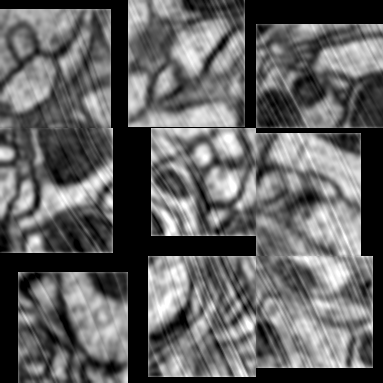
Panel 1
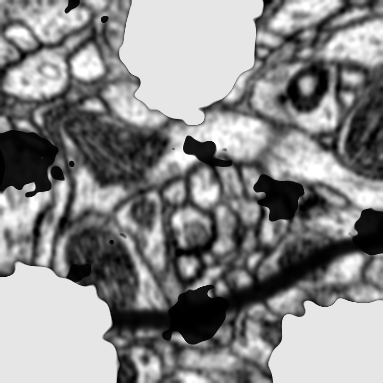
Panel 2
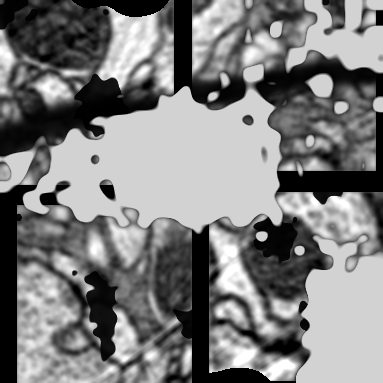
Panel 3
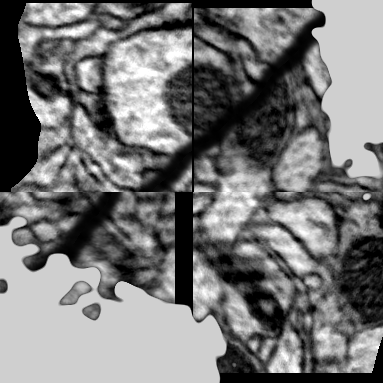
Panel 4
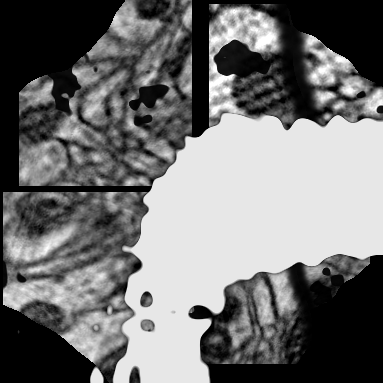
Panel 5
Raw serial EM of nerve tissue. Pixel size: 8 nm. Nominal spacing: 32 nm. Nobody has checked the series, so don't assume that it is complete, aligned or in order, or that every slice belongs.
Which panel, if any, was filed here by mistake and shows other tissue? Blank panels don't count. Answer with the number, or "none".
none

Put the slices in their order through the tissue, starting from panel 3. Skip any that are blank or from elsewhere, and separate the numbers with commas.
3, 1, 5, 4, 2

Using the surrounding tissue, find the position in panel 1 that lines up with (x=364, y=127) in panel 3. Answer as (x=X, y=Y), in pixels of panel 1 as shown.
(x=205, y=350)

